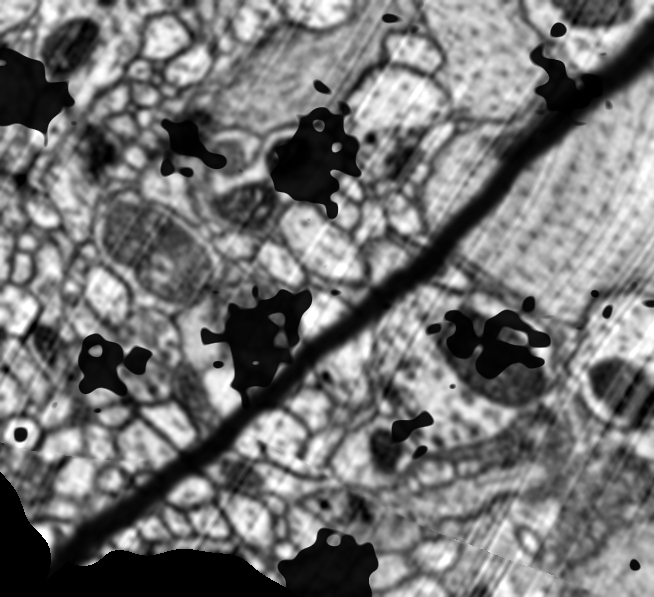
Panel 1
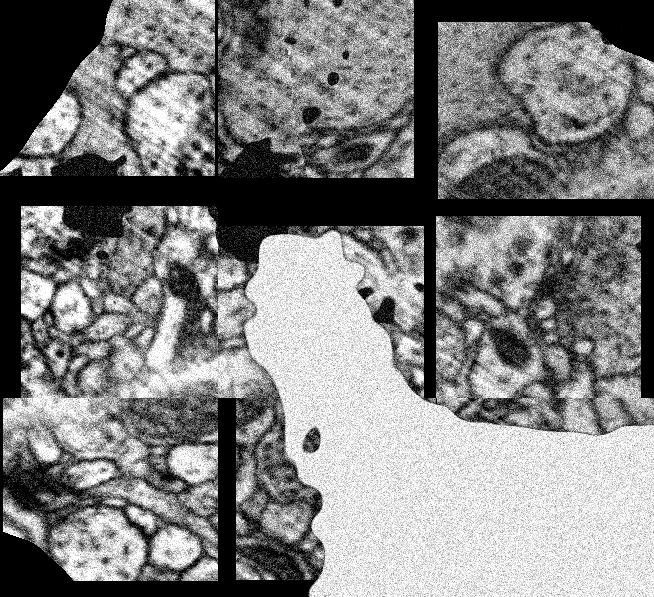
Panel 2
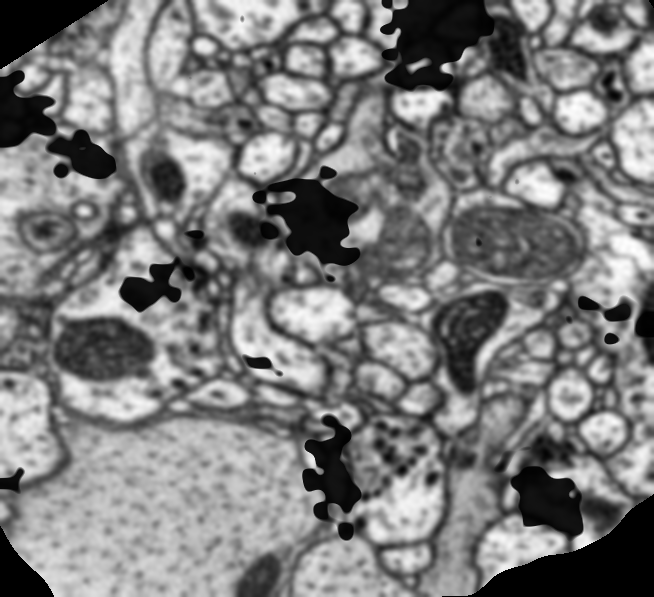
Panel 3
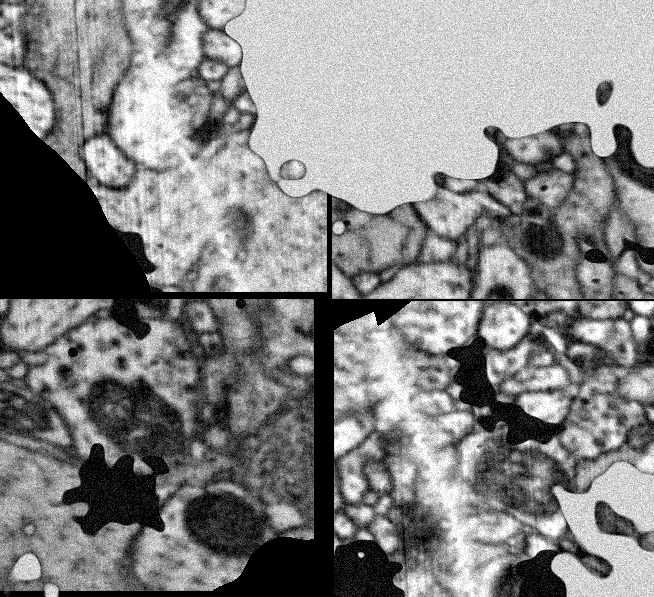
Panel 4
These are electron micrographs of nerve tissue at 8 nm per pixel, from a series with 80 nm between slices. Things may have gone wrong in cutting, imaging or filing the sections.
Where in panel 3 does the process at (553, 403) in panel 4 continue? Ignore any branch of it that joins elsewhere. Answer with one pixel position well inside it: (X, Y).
(534, 182)

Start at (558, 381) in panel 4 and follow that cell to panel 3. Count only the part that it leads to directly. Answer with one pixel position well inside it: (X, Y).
(544, 141)

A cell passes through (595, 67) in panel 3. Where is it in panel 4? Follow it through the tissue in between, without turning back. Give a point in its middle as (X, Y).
(615, 336)

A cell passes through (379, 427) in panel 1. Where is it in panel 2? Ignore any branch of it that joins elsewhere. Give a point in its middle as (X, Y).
(509, 357)

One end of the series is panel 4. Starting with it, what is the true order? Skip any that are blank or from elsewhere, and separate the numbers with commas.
4, 1, 2, 3

